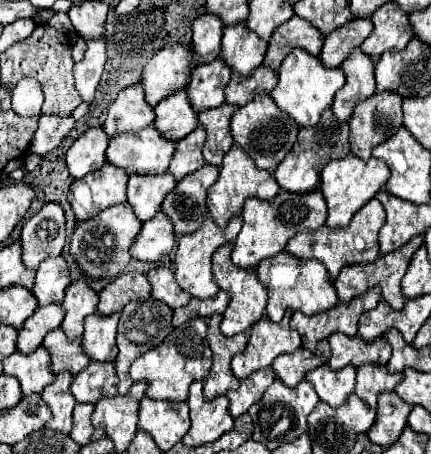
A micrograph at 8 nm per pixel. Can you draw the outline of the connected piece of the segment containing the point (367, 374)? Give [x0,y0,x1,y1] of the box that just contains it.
[355,366,403,408]

